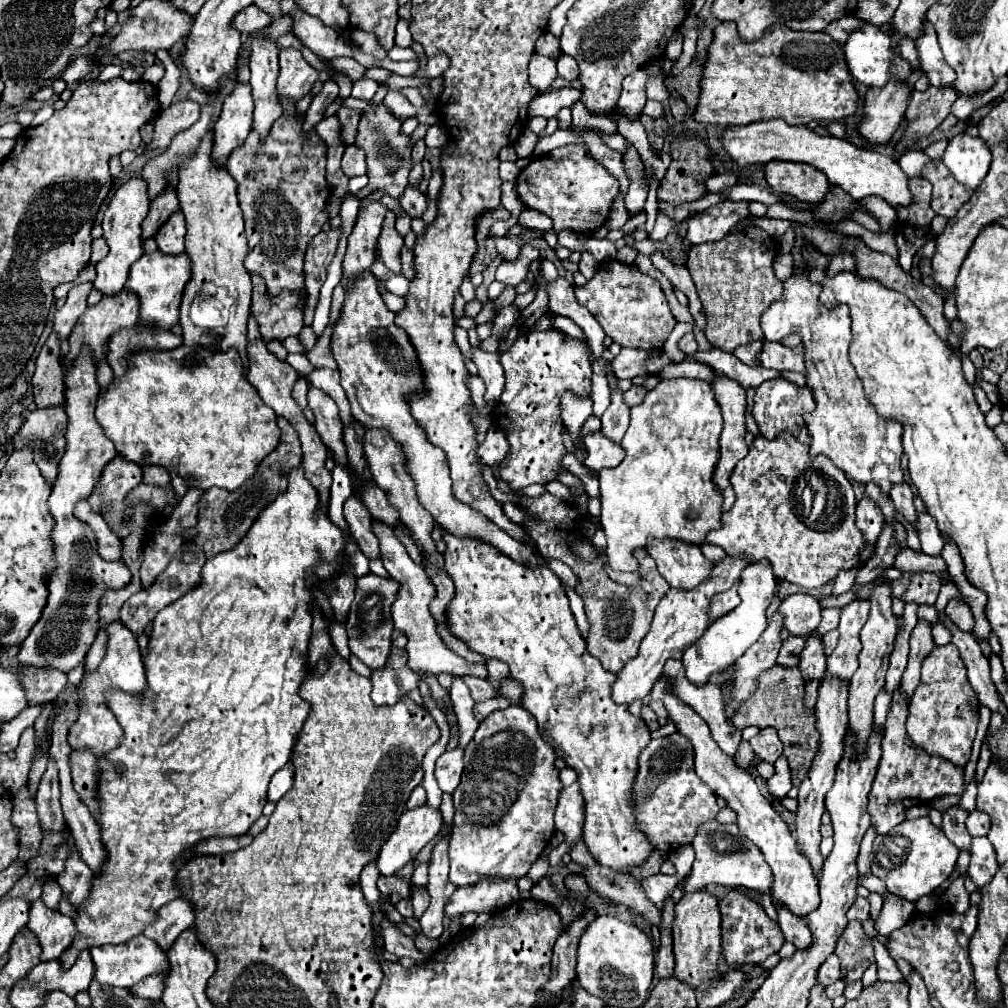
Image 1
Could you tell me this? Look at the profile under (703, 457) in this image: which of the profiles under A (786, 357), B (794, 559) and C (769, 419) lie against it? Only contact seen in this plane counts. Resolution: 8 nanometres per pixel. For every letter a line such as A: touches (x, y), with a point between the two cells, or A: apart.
A: apart
B: touches (717, 528)
C: apart

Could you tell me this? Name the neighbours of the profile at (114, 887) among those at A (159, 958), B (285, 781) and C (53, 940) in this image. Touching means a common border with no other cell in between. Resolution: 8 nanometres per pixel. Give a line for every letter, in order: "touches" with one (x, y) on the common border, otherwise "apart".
A: touches (116, 943)
B: touches (272, 777)
C: touches (72, 941)

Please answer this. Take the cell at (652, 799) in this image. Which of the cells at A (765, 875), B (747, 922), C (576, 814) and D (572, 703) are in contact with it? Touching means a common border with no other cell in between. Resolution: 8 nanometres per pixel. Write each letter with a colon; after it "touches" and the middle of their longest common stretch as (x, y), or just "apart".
A: touches (699, 826)
B: apart
C: apart
D: touches (633, 800)

